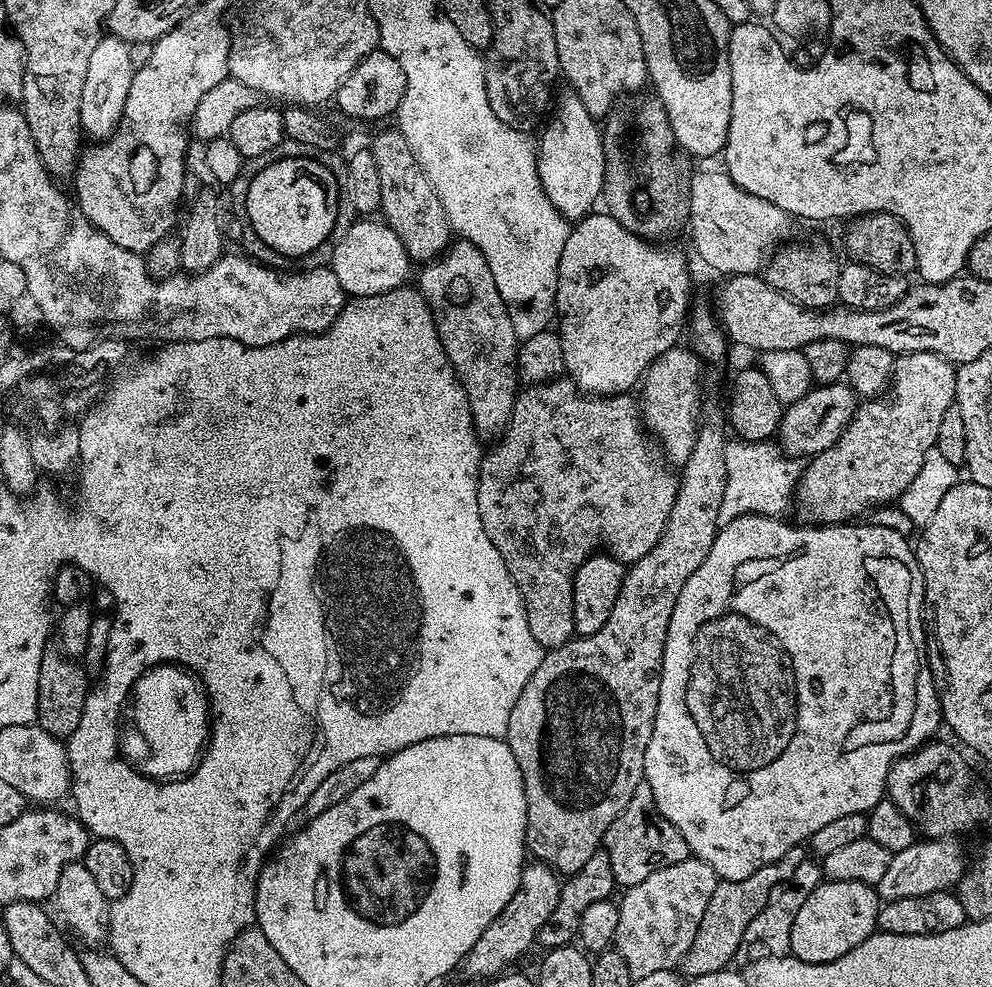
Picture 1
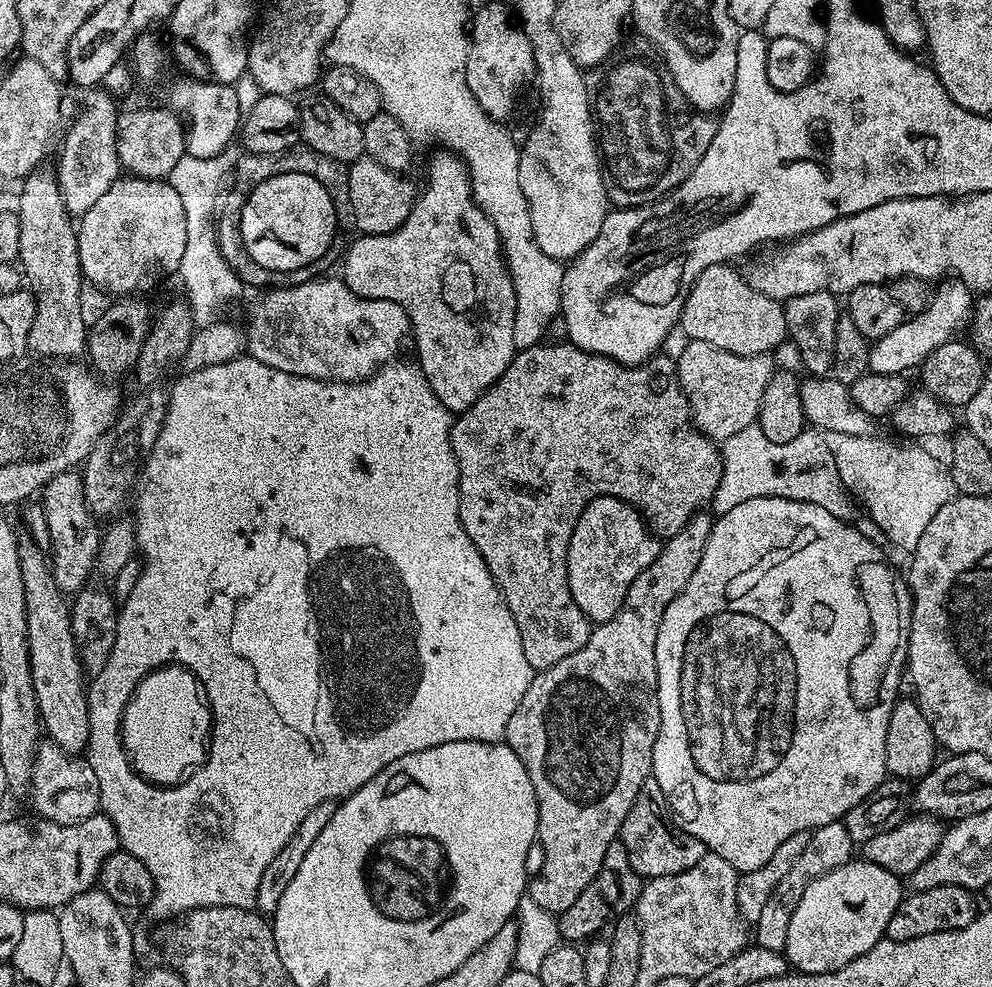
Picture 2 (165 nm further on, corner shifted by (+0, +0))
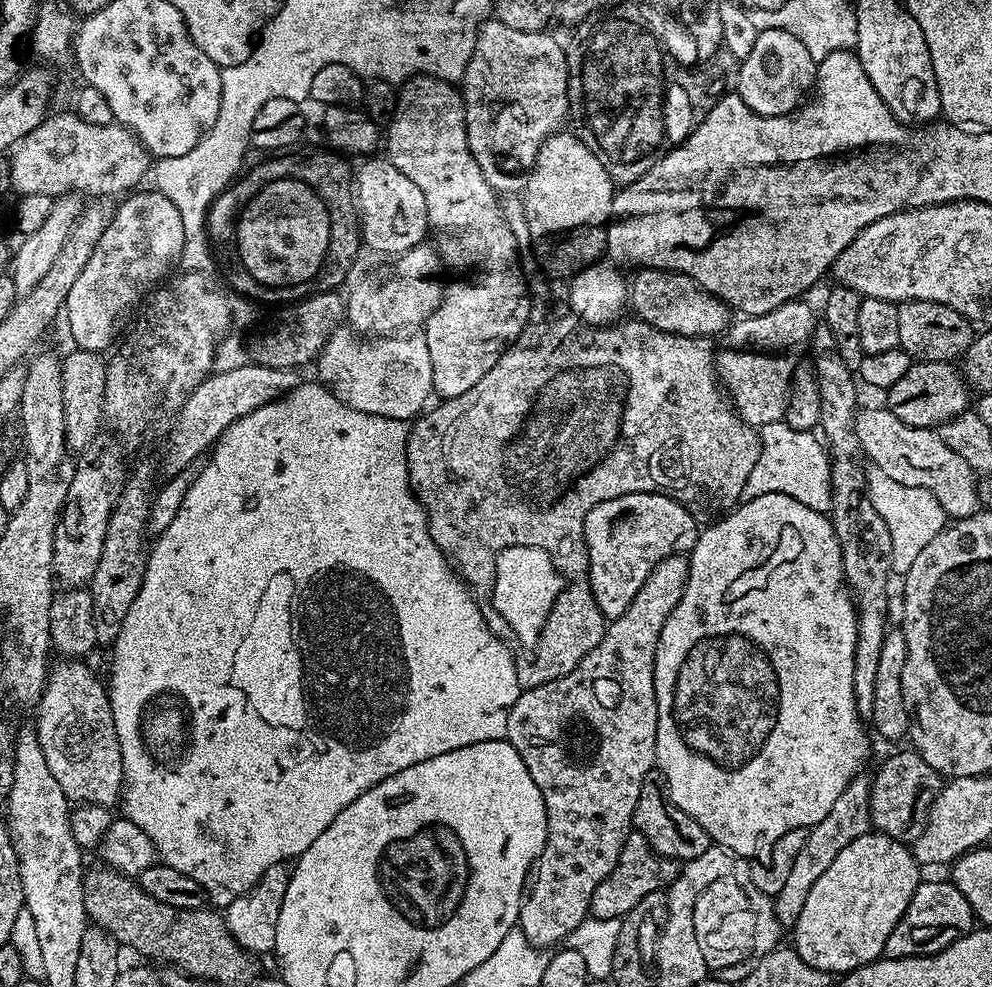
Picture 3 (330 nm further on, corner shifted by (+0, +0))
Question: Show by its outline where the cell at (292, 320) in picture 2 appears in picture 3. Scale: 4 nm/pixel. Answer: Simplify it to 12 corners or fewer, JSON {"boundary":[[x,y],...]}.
{"boundary":[[337,327],[319,383],[362,414],[411,421],[433,395],[424,335]]}

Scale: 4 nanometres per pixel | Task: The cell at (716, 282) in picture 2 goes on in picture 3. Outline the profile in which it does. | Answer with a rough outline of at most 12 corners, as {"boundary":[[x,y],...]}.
{"boundary":[[641,268],[637,317],[663,332],[716,338],[730,309],[694,278]]}

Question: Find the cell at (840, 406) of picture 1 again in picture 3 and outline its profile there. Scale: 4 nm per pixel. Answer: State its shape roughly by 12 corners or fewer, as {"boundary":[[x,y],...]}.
{"boundary":[[952,362],[909,363],[887,389],[894,418],[939,429],[970,408]]}

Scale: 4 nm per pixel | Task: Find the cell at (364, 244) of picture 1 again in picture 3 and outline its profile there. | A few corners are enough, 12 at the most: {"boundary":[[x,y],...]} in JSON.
{"boundary":[[415,75],[387,160],[461,280],[422,328],[466,394],[530,322],[522,249],[455,83]]}

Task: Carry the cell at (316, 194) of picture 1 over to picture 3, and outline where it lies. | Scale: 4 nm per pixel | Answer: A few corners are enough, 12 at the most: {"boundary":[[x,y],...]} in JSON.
{"boundary":[[276,181],[240,214],[242,268],[311,280],[330,249],[313,189]]}

